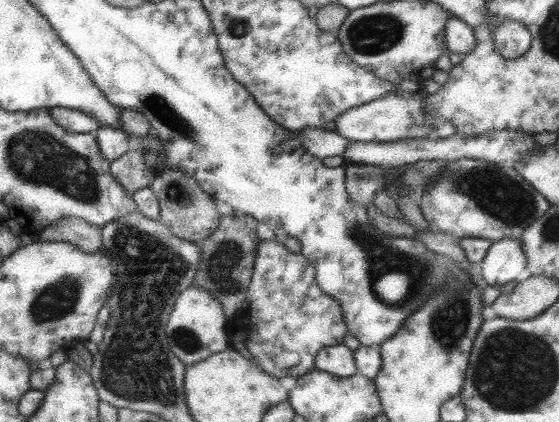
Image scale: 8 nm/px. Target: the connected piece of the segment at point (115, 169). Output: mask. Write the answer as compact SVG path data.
M128 150L110 161L109 173L128 196L136 190L148 187L154 177L151 169L144 164L144 156L140 150Z

